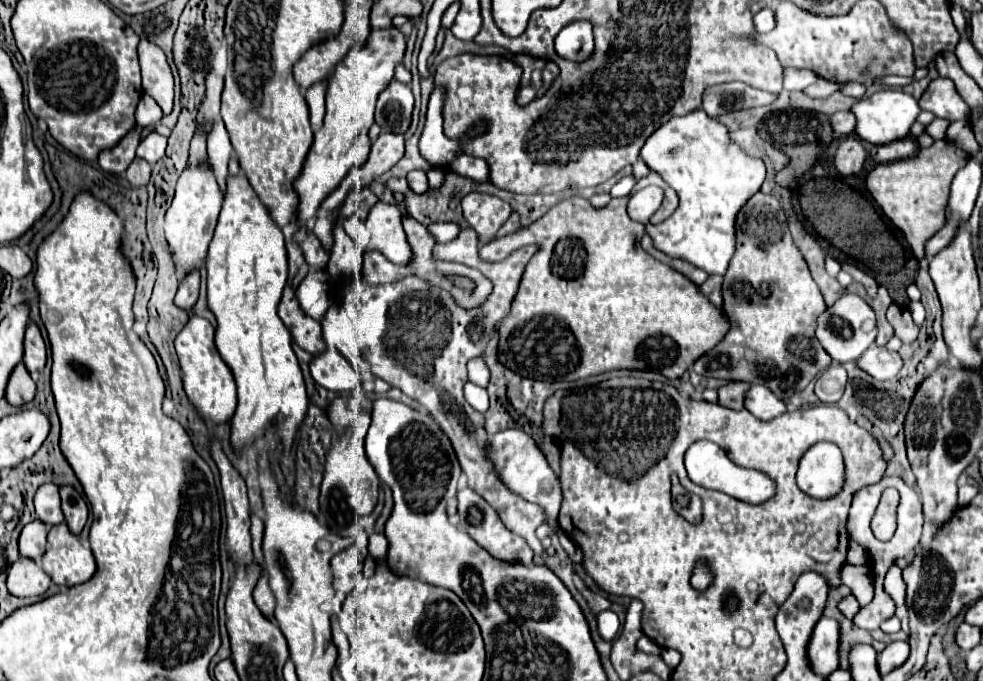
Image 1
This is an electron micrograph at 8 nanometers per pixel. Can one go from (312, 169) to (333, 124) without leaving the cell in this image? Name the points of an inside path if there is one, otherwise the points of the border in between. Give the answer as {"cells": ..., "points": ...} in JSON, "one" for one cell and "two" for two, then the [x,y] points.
{"cells":"one","points":[[335,161]]}

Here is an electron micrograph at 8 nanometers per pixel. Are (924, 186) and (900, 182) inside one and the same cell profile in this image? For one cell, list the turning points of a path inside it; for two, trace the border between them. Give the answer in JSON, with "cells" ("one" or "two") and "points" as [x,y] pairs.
{"cells":"one","points":[[912,185]]}

